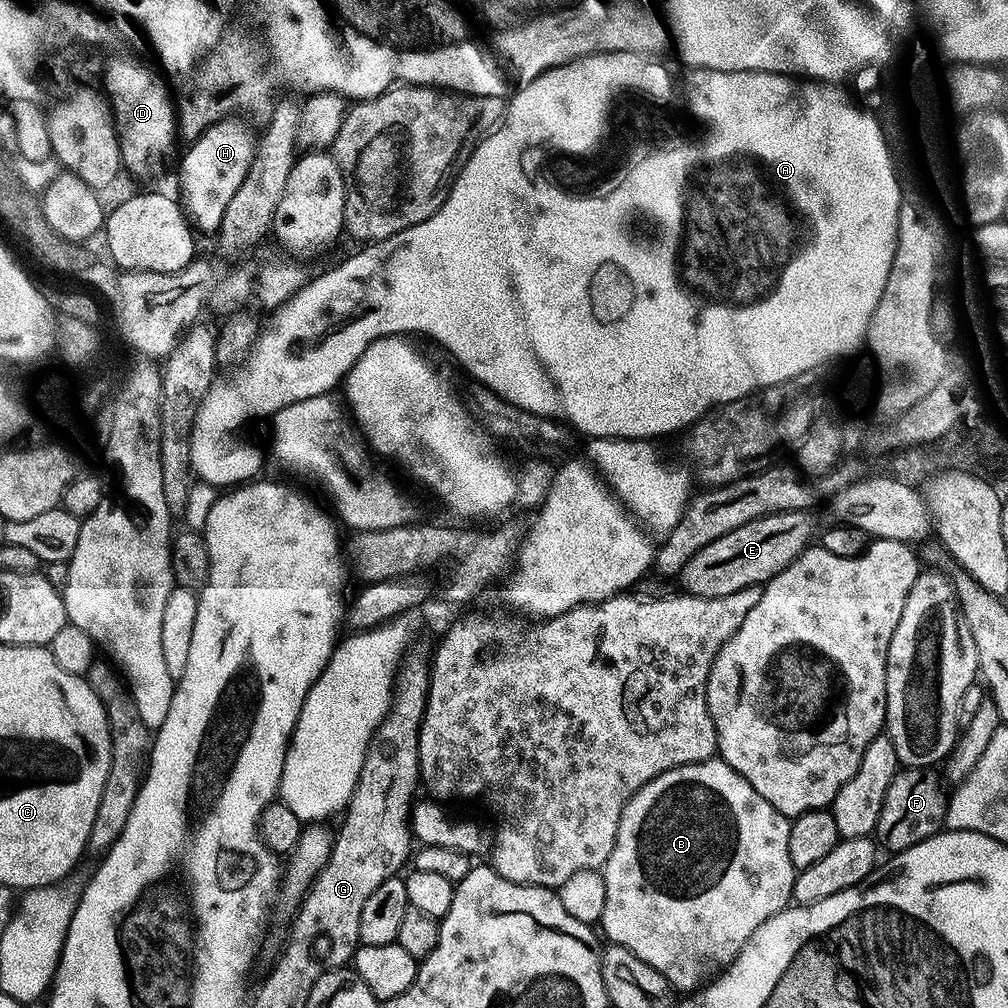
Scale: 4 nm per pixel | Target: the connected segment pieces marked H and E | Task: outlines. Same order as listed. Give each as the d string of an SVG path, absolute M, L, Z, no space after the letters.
M228 116L205 130L198 139L189 146L186 154L181 155L180 164L180 188L182 190L182 204L185 213L191 223L200 231L215 233L219 231L222 215L226 212L227 203L234 198L235 191L242 186L242 181L246 178L246 173L250 170L250 163L253 161L255 152L256 136L253 136L245 120L240 116Z
M807 511L775 512L772 516L763 516L722 538L714 538L710 546L702 546L682 566L678 581L685 593L702 598L722 598L722 594L734 594L734 590L746 590L763 586L774 579L787 564L809 547L812 536L812 520Z

